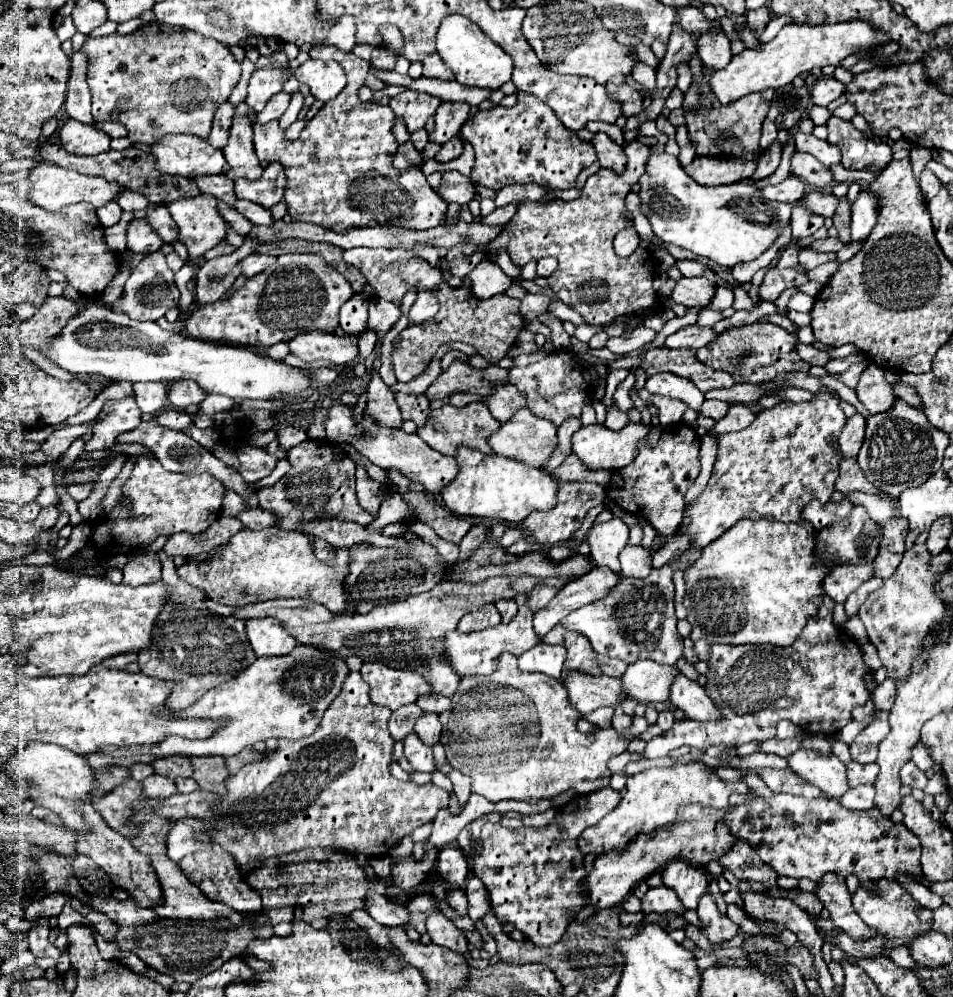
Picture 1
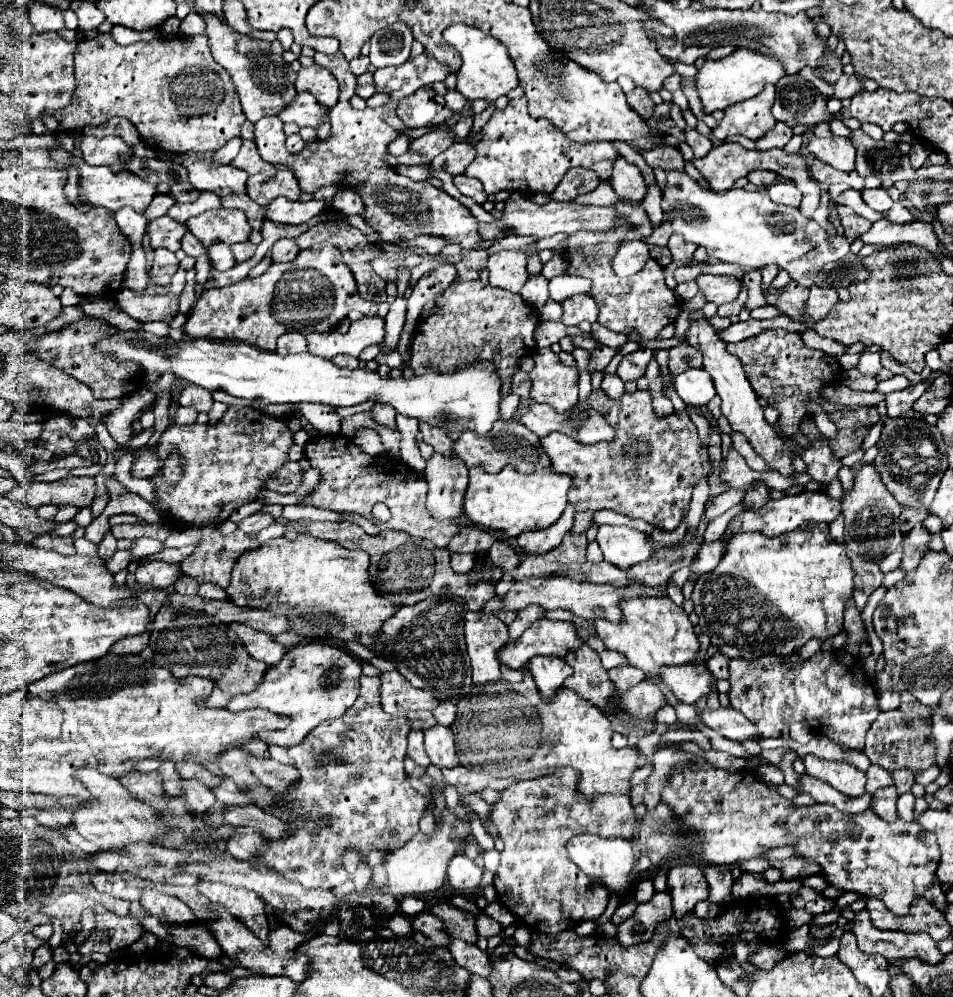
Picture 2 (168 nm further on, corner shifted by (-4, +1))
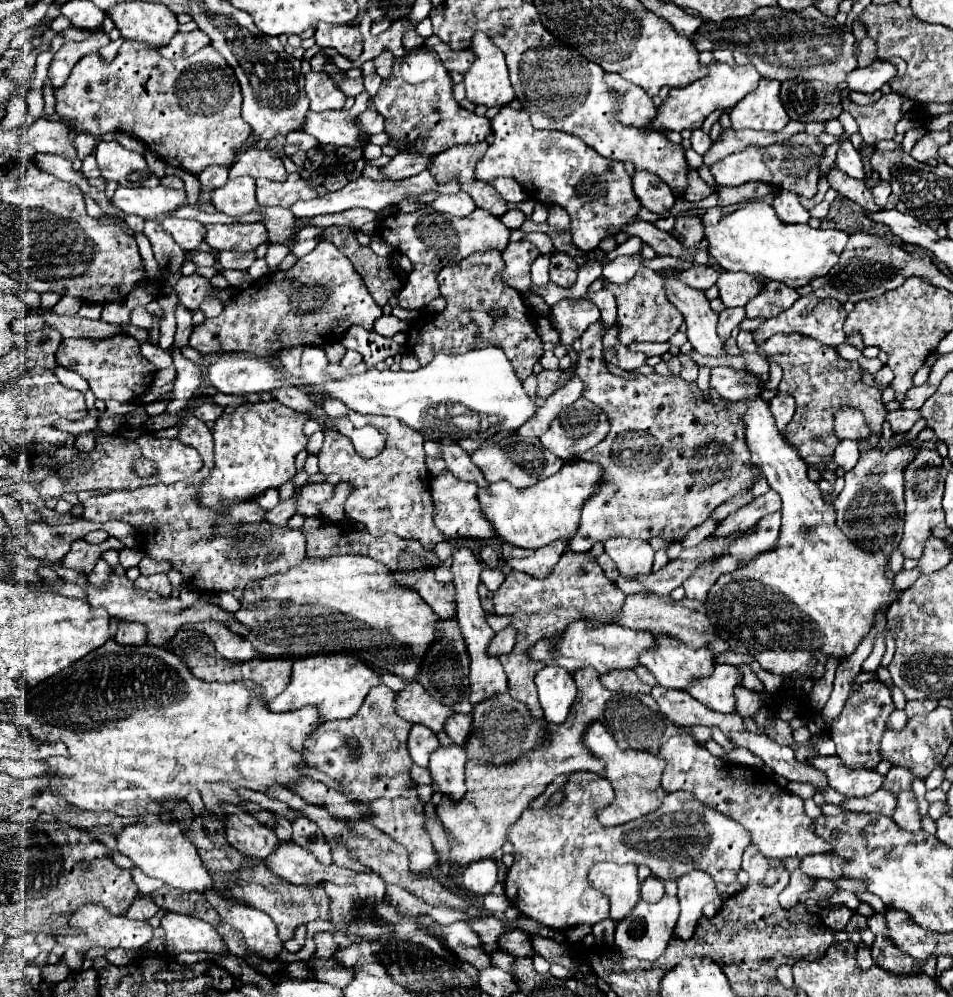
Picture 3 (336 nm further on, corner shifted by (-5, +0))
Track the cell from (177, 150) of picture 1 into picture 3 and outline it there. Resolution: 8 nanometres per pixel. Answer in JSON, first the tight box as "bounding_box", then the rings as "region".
{"bounding_box":[210,177,256,215],"region":[[[236,177],[228,179],[224,187],[212,189],[210,199],[214,207],[226,215],[242,215],[256,209],[256,195],[254,195],[254,179],[250,177]]]}

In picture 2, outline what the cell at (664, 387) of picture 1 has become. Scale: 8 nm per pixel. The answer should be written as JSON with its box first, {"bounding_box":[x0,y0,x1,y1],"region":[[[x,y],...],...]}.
{"bounding_box":[675,368,717,406],"region":[[[691,368],[675,376],[675,390],[685,404],[705,406],[717,392],[711,376],[703,368]]]}

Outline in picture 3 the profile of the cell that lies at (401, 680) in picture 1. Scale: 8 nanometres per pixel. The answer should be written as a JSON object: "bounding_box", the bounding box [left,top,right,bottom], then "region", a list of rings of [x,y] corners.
{"bounding_box":[396,681,452,733],"region":[[[408,681],[406,687],[396,693],[396,713],[406,721],[426,725],[438,733],[444,727],[444,719],[452,715],[452,709],[438,703],[420,683]]]}

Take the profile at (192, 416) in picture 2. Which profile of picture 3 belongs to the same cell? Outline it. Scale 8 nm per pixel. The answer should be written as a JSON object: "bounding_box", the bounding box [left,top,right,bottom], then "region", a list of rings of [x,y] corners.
{"bounding_box":[84,415,306,597],"region":[[[194,415],[180,421],[178,441],[198,449],[202,455],[202,469],[186,481],[174,485],[150,485],[136,489],[108,491],[104,495],[92,495],[84,501],[84,517],[96,523],[118,519],[137,528],[145,537],[144,552],[155,560],[170,561],[186,581],[194,579],[196,589],[204,591],[230,591],[234,597],[242,597],[242,589],[252,579],[268,577],[270,573],[286,571],[306,557],[306,537],[300,529],[266,529],[264,509],[256,501],[246,501],[232,509],[202,509],[196,501],[198,483],[208,477],[208,469],[214,465],[214,443],[210,429]]]}

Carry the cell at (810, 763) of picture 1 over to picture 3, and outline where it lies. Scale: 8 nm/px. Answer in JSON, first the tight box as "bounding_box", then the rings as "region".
{"bounding_box":[808,755,882,797],"region":[[[814,755],[808,759],[810,765],[826,773],[828,785],[844,797],[862,797],[880,789],[882,777],[868,769],[848,769],[838,755]]]}

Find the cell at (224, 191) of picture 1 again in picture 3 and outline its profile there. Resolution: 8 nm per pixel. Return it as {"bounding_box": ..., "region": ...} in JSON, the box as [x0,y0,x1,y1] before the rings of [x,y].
{"bounding_box":[256,207,296,245],"region":[[[258,207],[256,213],[262,215],[262,223],[266,225],[270,243],[292,245],[292,239],[296,237],[296,231],[292,231],[296,219],[294,219],[294,215],[288,209],[284,209],[284,207],[262,209],[262,207]]]}

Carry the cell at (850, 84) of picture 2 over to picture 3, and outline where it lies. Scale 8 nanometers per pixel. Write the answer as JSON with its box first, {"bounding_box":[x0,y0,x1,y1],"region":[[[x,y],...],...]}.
{"bounding_box":[846,61,896,93],"region":[[[874,61],[872,65],[864,69],[854,69],[846,75],[846,83],[850,91],[860,91],[860,93],[874,93],[878,91],[884,83],[888,83],[896,73],[896,67],[888,61]]]}

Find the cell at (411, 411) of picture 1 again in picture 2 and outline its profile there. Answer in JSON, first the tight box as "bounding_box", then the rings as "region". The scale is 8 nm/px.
{"bounding_box":[419,424,455,458],"region":[[[419,424],[419,428],[421,428],[421,434],[423,434],[423,440],[427,444],[431,444],[437,454],[443,454],[447,458],[455,456],[455,452],[453,452],[453,440],[443,432],[443,428],[431,428],[427,424]]]}

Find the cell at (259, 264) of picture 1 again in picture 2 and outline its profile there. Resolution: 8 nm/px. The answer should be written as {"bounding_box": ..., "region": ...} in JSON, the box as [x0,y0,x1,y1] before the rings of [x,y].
{"bounding_box":[271,240,301,262],"region":[[[279,240],[275,246],[277,246],[277,250],[271,256],[273,262],[291,262],[291,260],[295,260],[295,256],[301,250],[295,240]]]}

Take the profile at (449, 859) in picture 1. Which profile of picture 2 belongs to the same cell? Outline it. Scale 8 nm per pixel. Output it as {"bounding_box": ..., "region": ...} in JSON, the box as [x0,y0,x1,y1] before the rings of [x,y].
{"bounding_box":[449,854,483,894],"region":[[[465,854],[455,856],[449,864],[449,884],[463,892],[463,894],[473,894],[483,878],[483,868],[477,866],[473,860],[469,860]]]}

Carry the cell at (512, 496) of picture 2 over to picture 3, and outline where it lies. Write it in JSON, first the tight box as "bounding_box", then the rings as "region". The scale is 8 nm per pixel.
{"bounding_box":[478,459,602,549],"region":[[[578,459],[564,463],[564,467],[554,477],[538,481],[538,485],[526,489],[514,489],[514,485],[508,481],[492,483],[488,489],[478,491],[478,501],[482,505],[482,513],[492,523],[496,537],[502,543],[536,549],[548,545],[554,539],[570,539],[576,533],[580,507],[594,493],[594,485],[600,477],[602,469],[596,463]]]}

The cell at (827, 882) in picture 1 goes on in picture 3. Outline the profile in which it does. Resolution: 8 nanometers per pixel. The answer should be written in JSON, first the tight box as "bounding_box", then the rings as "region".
{"bounding_box":[872,935,936,977],"region":[[[876,935],[872,947],[872,957],[874,963],[880,965],[886,971],[904,975],[904,973],[925,973],[926,975],[936,977],[936,958],[931,956],[927,961],[916,961],[910,955],[898,951],[890,939]]]}

